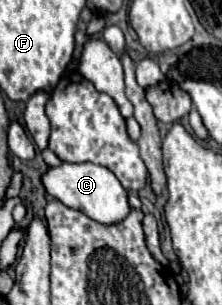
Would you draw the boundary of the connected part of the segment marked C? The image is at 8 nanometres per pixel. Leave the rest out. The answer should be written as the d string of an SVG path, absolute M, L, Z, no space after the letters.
M62 163L56 169L48 167L48 171L42 173L42 185L50 197L62 201L66 207L86 213L90 219L98 223L118 223L130 213L126 189L120 185L116 175L102 165Z

